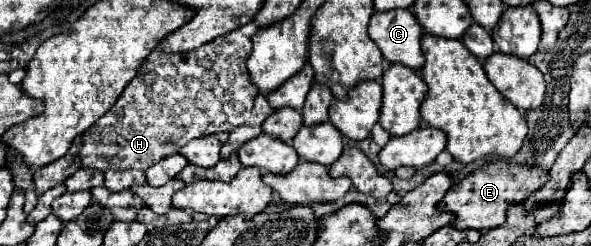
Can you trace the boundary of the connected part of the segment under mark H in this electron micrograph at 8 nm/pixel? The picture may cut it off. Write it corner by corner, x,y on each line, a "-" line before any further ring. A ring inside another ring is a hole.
239,29
221,35
203,47
185,53
165,53
153,51
151,57
141,65
137,77
127,85
123,97
119,97
119,113
107,111
93,129
83,135
83,149
81,149
81,163
89,169
149,169
157,161
179,153
183,145
191,139
199,139
205,135
213,135
219,131
231,131
243,125
251,117
253,101
259,95
255,89
249,71
247,71
247,57
251,53
251,39
243,35

